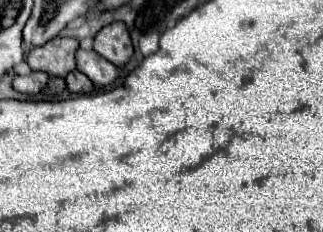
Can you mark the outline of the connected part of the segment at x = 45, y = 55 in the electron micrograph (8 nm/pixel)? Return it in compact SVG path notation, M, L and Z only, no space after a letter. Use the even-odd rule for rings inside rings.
M55 37L41 47L33 47L27 63L33 71L45 71L53 77L65 77L75 71L75 51L79 41L75 37Z

